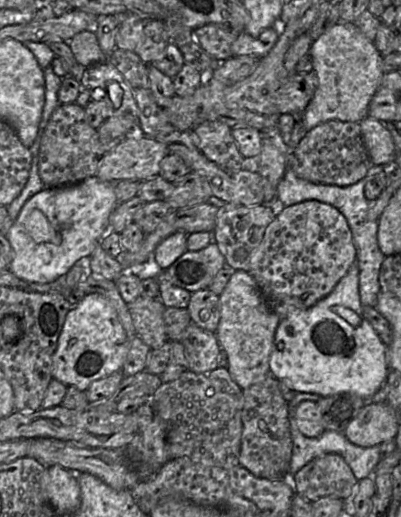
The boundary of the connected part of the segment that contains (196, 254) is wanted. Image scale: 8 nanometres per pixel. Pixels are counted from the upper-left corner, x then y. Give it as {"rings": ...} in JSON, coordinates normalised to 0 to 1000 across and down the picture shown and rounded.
{"rings":[[[531,464],[496,485],[464,485],[409,522],[416,542],[474,567],[519,559],[561,503],[544,472]]]}

